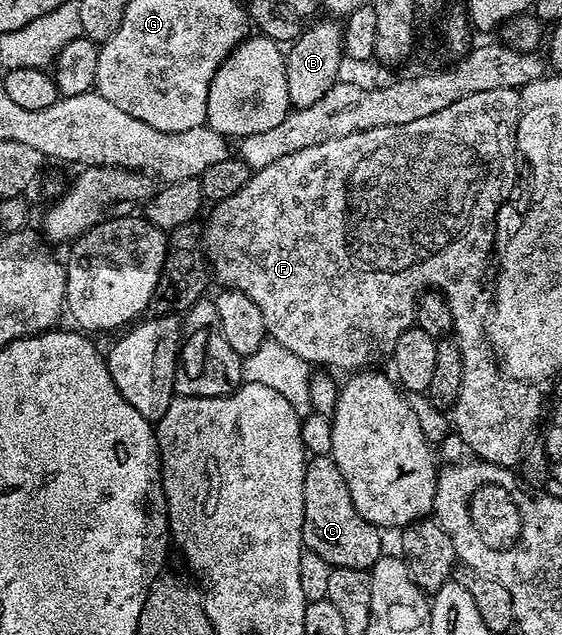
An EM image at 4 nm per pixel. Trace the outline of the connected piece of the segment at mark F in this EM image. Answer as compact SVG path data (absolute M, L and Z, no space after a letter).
M494 88L492 92L475 92L471 96L463 96L463 100L455 100L455 104L447 104L447 108L441 109L439 112L431 112L431 116L423 116L419 120L411 120L411 124L399 124L398 126L380 126L379 128L371 128L363 132L355 132L351 136L339 136L335 140L323 140L323 144L311 144L311 148L303 148L303 152L291 152L287 156L279 156L279 160L275 160L271 164L267 164L267 168L262 170L254 170L250 173L249 179L245 186L234 195L227 196L226 199L218 201L213 211L209 214L209 219L203 222L201 232L201 249L205 252L205 259L209 261L211 267L211 278L214 283L218 282L218 287L227 290L238 290L247 296L251 296L251 300L255 300L255 305L258 306L259 312L263 312L263 324L265 325L266 335L272 341L283 344L283 348L288 348L289 351L295 352L295 356L299 356L304 362L308 362L317 368L328 368L330 371L338 372L337 370L345 370L344 372L357 372L362 368L372 367L373 362L381 362L390 357L395 348L395 344L399 340L399 336L405 330L410 329L414 325L415 315L417 313L417 298L426 288L432 288L438 291L442 298L445 299L451 312L451 320L453 321L453 334L455 340L459 344L459 352L463 356L463 388L459 388L459 400L451 407L451 415L453 414L452 429L461 438L465 445L466 451L474 459L482 462L490 462L496 466L513 468L522 461L523 455L526 453L525 445L529 442L529 437L533 434L533 429L537 426L537 421L542 421L543 410L541 414L541 394L536 385L532 382L520 382L514 378L506 376L500 365L495 361L493 348L489 344L489 335L487 327L489 324L489 316L493 309L493 291L495 289L495 250L493 254L493 241L497 238L497 213L501 210L501 201L508 196L513 190L513 185L517 182L517 162L519 166L519 151L517 149L517 125L521 119L521 91L520 89L512 90L511 88Z

